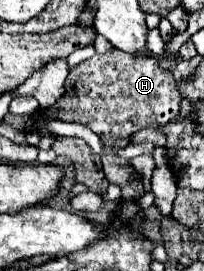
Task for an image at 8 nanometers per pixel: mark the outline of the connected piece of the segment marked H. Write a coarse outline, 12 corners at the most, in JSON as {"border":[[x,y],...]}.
{"border":[[152,57],[73,67],[45,119],[87,125],[125,187],[131,135],[177,117],[181,93]]}

